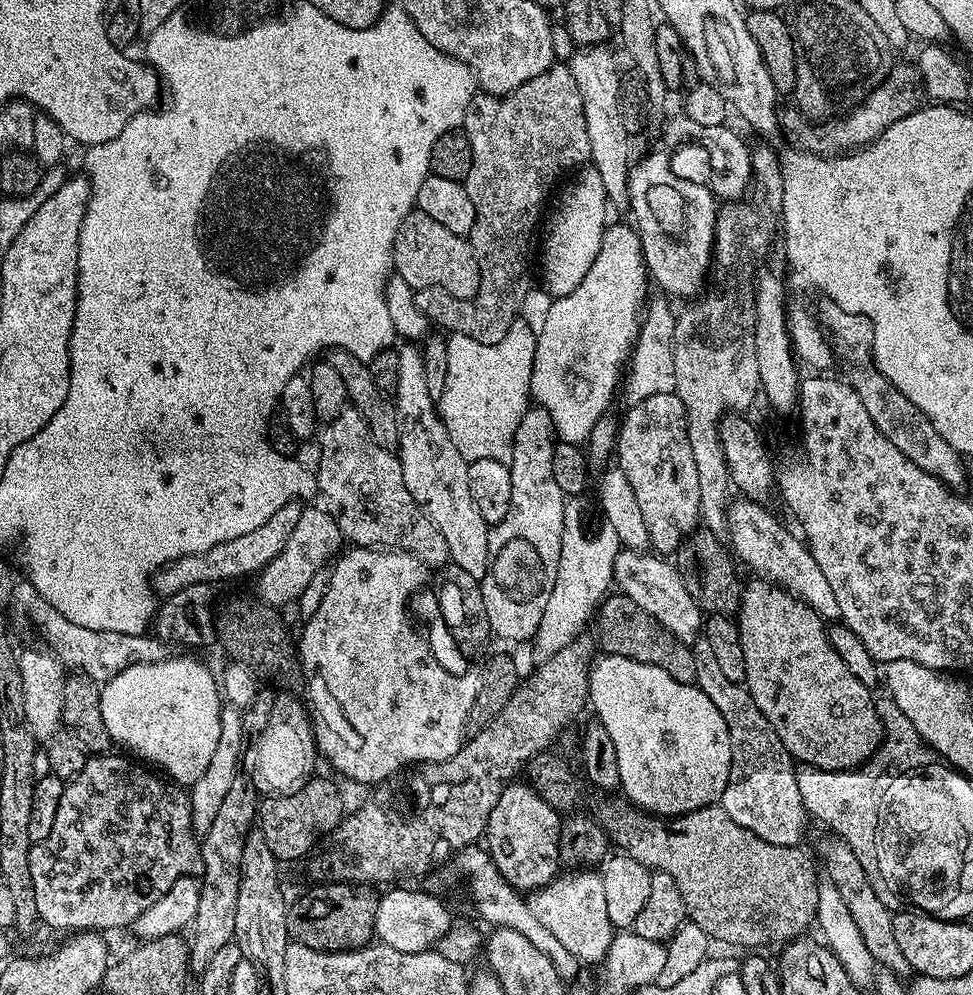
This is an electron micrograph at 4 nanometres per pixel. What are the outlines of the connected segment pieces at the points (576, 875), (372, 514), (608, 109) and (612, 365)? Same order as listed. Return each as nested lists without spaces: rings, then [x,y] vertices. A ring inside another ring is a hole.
[[[568,870],[546,886],[527,893],[531,913],[585,965],[599,965],[610,950],[614,929],[606,918],[606,897],[602,895],[602,878],[596,870]]]
[[[346,407],[338,418],[327,421],[319,433],[319,440],[320,465],[314,468],[314,488],[320,491],[319,503],[324,511],[331,514],[334,522],[338,522],[345,541],[361,548],[408,552],[417,556],[428,570],[439,570],[449,563],[446,538],[442,538],[438,526],[434,526],[434,522],[430,522],[430,518],[426,518],[424,511],[416,505],[414,498],[410,498],[410,490],[406,490],[406,482],[402,482],[399,455],[387,452],[378,446],[378,442],[374,442],[366,418],[362,418],[356,408]]]
[[[589,44],[580,46],[573,51],[570,57],[570,67],[574,74],[574,82],[578,82],[578,90],[582,94],[582,110],[586,114],[586,134],[590,134],[590,164],[598,170],[602,178],[602,186],[606,186],[609,205],[613,209],[628,208],[628,173],[630,171],[630,159],[632,148],[628,132],[622,127],[622,114],[618,114],[618,94],[620,93],[620,81],[622,72],[616,69],[616,60],[612,52],[604,44]]]
[[[615,222],[609,223],[607,227],[604,229],[604,237],[602,238],[602,246],[598,250],[598,254],[594,258],[594,266],[590,266],[590,274],[586,274],[586,278],[582,278],[582,282],[578,282],[578,286],[574,291],[570,294],[566,294],[565,296],[557,296],[552,301],[552,305],[550,306],[550,315],[547,316],[545,324],[542,326],[542,330],[536,333],[536,349],[534,350],[534,366],[532,367],[532,377],[530,378],[530,386],[532,387],[532,394],[531,399],[535,401],[539,407],[542,407],[546,410],[546,414],[550,414],[550,418],[554,422],[554,426],[556,427],[556,434],[557,437],[565,444],[579,444],[583,445],[585,441],[588,439],[588,435],[590,434],[590,430],[594,430],[594,422],[598,422],[598,418],[602,418],[608,411],[608,406],[611,404],[612,394],[616,390],[616,383],[618,385],[621,383],[622,380],[622,370],[620,374],[620,367],[622,369],[625,367],[626,361],[629,359],[630,353],[633,350],[633,345],[636,342],[637,332],[640,331],[641,328],[641,319],[642,319],[642,312],[641,309],[645,307],[646,304],[646,295],[644,296],[644,291],[647,290],[649,284],[650,288],[650,277],[648,274],[647,268],[644,267],[644,255],[642,254],[642,246],[640,245],[640,235],[636,232],[635,227],[631,223],[625,222],[625,224],[615,224]]]

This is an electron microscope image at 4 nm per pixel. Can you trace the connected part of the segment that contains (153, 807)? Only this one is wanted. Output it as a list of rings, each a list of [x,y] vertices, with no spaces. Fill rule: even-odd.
[[[89,755],[81,772],[64,785],[62,802],[58,805],[58,814],[54,818],[54,827],[51,828],[50,834],[46,834],[46,838],[35,841],[30,850],[30,878],[34,881],[34,902],[38,902],[38,914],[41,921],[45,925],[48,923],[52,928],[65,928],[65,933],[68,934],[85,930],[105,930],[104,928],[112,928],[108,930],[127,929],[138,918],[138,914],[142,914],[142,910],[150,910],[150,906],[154,906],[154,902],[158,902],[158,898],[162,898],[162,894],[166,894],[166,890],[170,890],[170,886],[174,886],[174,882],[178,882],[180,876],[191,876],[201,871],[201,841],[198,839],[198,833],[192,829],[191,795],[181,785],[161,778],[155,771],[133,762],[127,755],[124,755],[125,757],[112,755]]]

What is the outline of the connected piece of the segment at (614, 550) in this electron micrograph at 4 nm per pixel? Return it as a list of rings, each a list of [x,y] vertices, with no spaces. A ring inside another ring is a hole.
[[[576,502],[565,503],[564,529],[562,530],[562,550],[558,558],[558,574],[554,574],[554,590],[550,590],[550,599],[546,602],[546,614],[538,622],[534,637],[537,657],[548,660],[562,646],[570,646],[574,638],[585,631],[584,626],[595,617],[601,600],[609,595],[613,587],[612,571],[614,558],[622,550],[618,534],[610,530],[606,523],[599,525],[597,532],[584,529],[584,516]]]

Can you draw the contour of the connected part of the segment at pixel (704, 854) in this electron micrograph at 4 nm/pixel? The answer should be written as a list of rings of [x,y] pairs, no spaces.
[[[612,794],[605,795],[604,801],[600,804],[600,816],[598,815],[598,823],[604,830],[604,835],[608,837],[613,845],[616,844],[621,853],[630,858],[634,858],[634,862],[642,862],[642,866],[646,866],[650,870],[659,870],[670,874],[670,878],[674,878],[678,890],[682,892],[682,902],[684,903],[684,911],[687,919],[693,924],[702,926],[702,930],[713,941],[721,940],[724,944],[737,944],[740,948],[748,948],[744,950],[760,950],[763,944],[776,944],[795,940],[797,936],[805,935],[813,927],[816,919],[816,911],[818,910],[819,888],[821,881],[816,880],[816,872],[812,869],[812,864],[806,857],[800,853],[799,847],[791,848],[790,846],[774,846],[774,842],[766,842],[766,838],[758,838],[758,834],[754,834],[754,830],[746,830],[746,826],[738,826],[738,822],[734,822],[734,818],[730,818],[730,814],[726,814],[726,810],[720,807],[719,803],[707,804],[704,808],[699,808],[693,812],[687,812],[681,816],[663,817],[657,816],[651,812],[644,811],[643,808],[637,808],[635,804],[627,799],[619,798]]]

